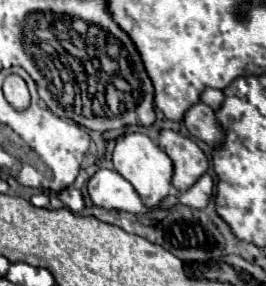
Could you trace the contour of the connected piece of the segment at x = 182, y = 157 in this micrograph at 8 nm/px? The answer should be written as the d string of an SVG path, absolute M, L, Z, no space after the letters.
M172 129L160 131L158 147L174 163L172 185L180 193L192 187L208 171L208 157L204 155L204 151L190 137L182 133L176 133Z

